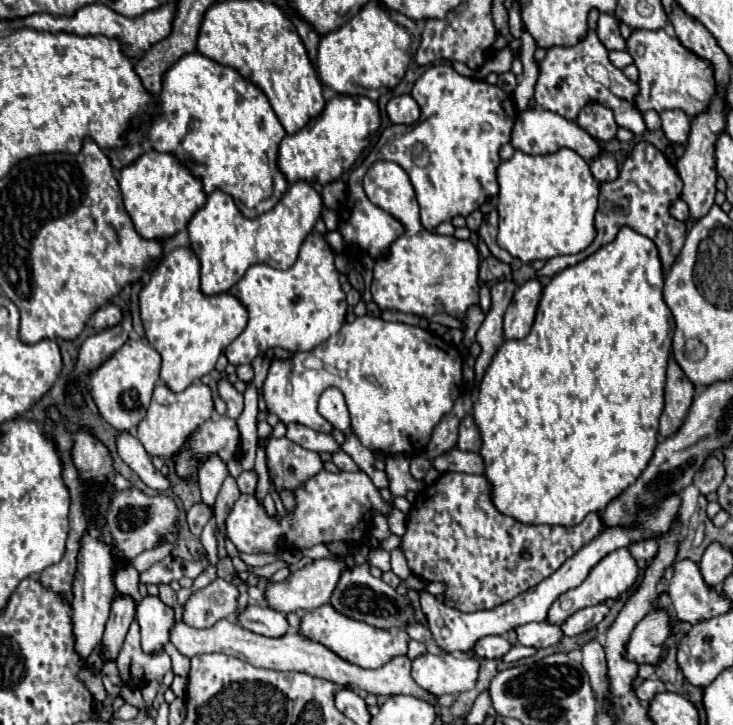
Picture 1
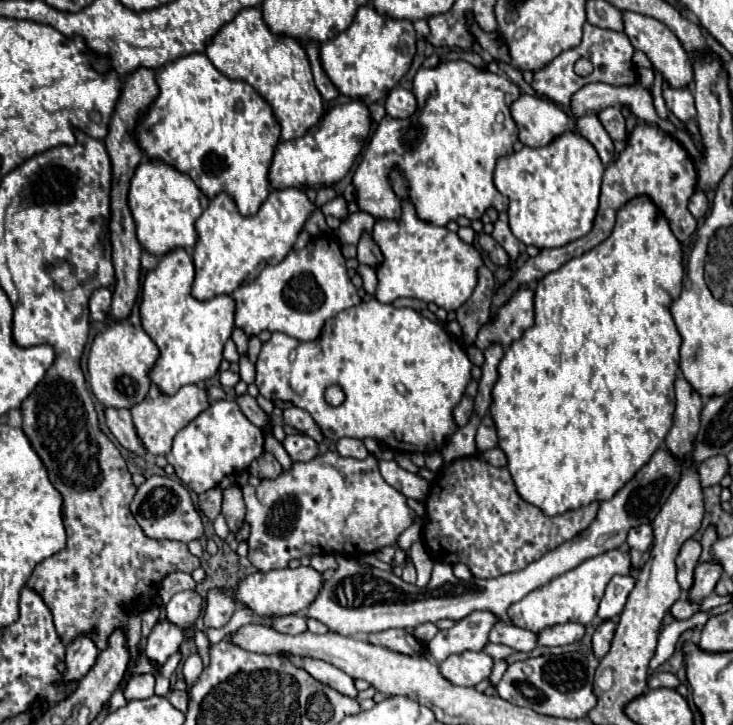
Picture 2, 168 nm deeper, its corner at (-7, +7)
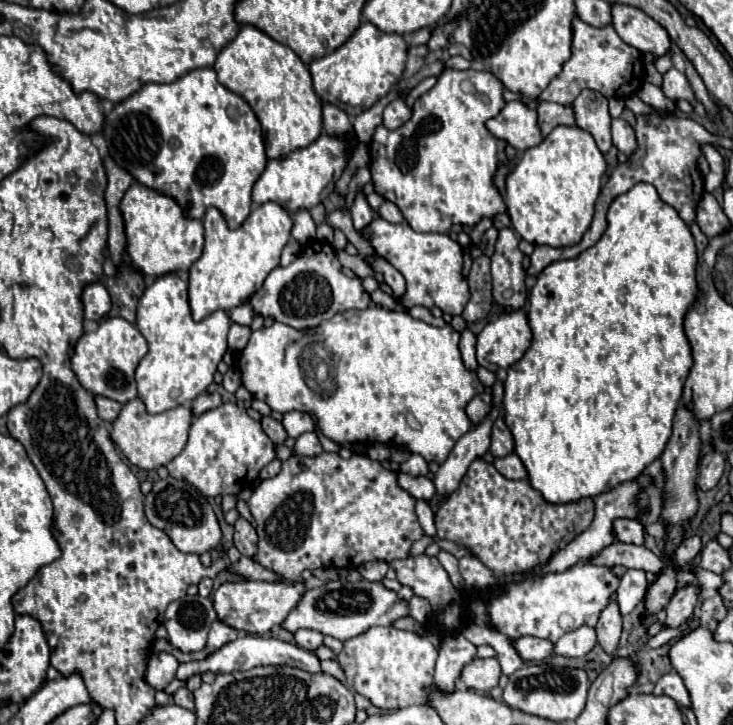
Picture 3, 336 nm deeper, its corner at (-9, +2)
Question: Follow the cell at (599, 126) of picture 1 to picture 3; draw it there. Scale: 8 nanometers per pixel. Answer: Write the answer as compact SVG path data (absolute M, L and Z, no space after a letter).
M612 118L612 142L614 146L624 152L626 156L630 156L634 152L636 146L636 138L634 138L634 130L632 126L622 120L622 118Z

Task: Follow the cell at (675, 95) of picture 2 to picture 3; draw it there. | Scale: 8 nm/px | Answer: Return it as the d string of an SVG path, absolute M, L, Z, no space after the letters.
M672 68L672 70L668 70L668 72L664 74L662 92L664 92L664 94L666 94L666 98L670 98L672 102L686 100L686 102L690 102L692 106L696 106L696 104L698 104L698 100L696 100L696 96L694 96L694 90L692 90L692 86L688 84L686 76L684 76L682 72L674 70L674 68Z

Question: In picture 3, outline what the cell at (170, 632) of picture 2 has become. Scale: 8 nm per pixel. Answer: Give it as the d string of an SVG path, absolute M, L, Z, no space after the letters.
M166 652L152 654L148 660L146 682L156 690L164 690L164 686L174 680L176 668L178 668L178 660L172 654L166 654Z

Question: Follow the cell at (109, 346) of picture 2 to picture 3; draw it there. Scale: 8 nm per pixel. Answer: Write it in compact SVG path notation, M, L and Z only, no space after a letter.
M106 318L100 322L96 332L86 332L78 340L72 356L72 368L80 384L92 396L104 396L120 404L126 404L138 398L134 372L146 354L148 354L148 344L134 324L126 322L124 318Z

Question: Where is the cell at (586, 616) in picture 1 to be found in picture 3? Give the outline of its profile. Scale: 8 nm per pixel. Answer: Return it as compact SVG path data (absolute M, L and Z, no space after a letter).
M626 570L626 574L620 578L620 586L616 592L616 602L622 616L630 614L644 600L646 586L648 582L644 570Z

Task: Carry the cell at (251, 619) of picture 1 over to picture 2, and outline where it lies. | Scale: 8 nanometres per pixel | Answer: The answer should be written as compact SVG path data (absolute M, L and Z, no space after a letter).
M286 615L286 617L272 619L272 627L274 627L278 633L288 633L288 635L296 635L296 633L308 631L306 619L304 619L302 615Z

